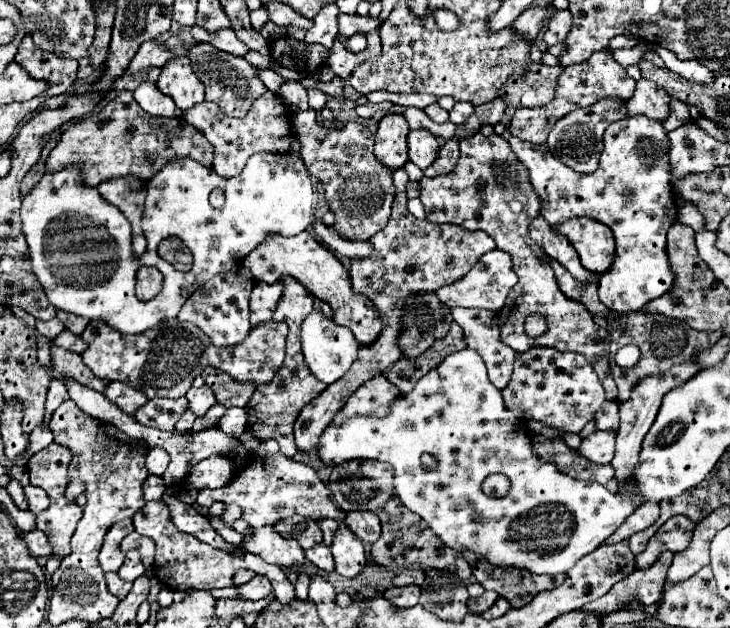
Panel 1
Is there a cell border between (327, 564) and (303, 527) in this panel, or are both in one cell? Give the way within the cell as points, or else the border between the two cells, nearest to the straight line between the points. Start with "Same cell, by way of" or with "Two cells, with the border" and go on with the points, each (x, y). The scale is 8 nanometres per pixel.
Two cells, with the border (305, 551), (307, 551), (309, 548), (312, 548), (313, 546), (316, 546), (316, 544), (320, 544), (321, 542), (323, 542)

